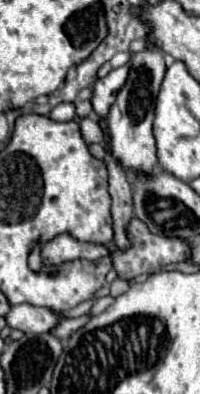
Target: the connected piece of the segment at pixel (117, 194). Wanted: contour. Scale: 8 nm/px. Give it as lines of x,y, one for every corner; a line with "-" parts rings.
106,154
106,166
110,176
110,196
112,196
112,220
114,220
114,246
118,250
130,248
130,234
128,224
134,218
134,206
132,206
132,184
128,180
126,170
112,158
112,154

